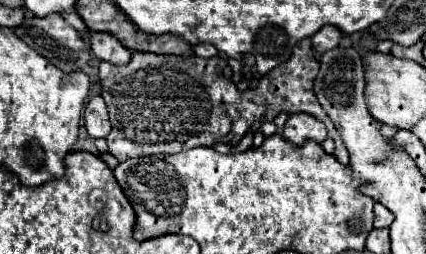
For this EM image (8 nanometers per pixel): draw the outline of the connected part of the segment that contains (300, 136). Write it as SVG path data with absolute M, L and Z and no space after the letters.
M296 113L286 119L282 137L294 145L304 145L306 141L322 143L326 139L326 127L322 121L308 113Z

